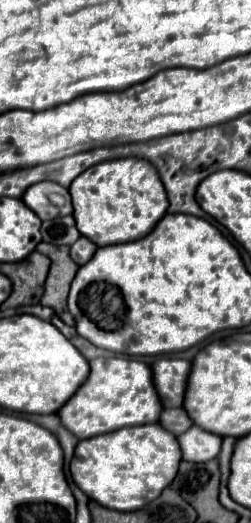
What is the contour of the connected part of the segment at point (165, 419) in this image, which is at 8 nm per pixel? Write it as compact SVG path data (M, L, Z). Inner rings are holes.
M166 408L160 414L160 426L166 428L168 432L180 436L180 432L186 432L192 426L192 420L188 418L184 408Z

